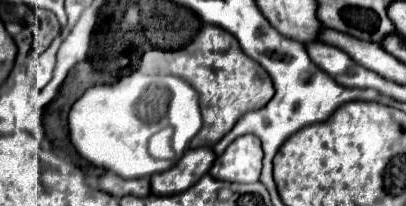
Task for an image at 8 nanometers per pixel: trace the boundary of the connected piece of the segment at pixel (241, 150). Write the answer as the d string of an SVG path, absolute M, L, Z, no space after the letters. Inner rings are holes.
M245 134L229 144L221 160L217 156L209 174L225 182L257 182L261 174L261 160L261 140L253 134Z

